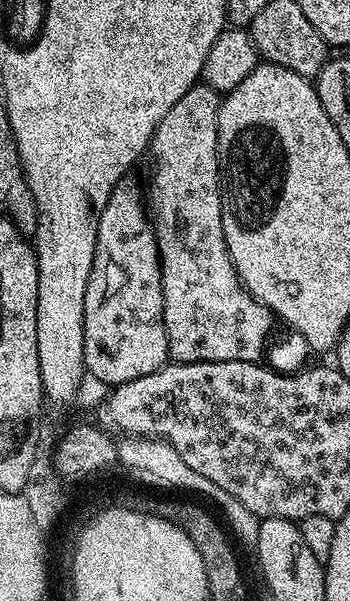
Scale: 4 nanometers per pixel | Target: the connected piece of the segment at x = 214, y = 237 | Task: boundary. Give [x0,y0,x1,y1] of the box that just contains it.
[149,85,275,363]

